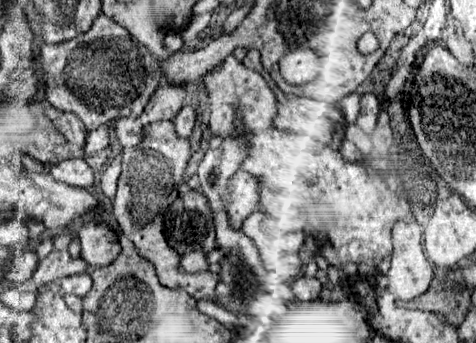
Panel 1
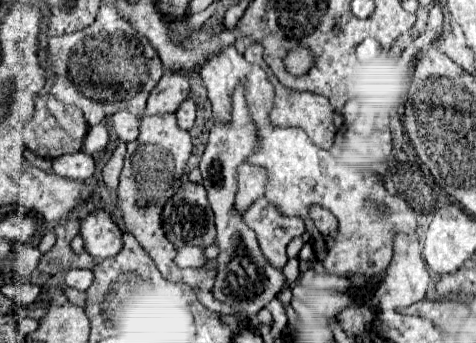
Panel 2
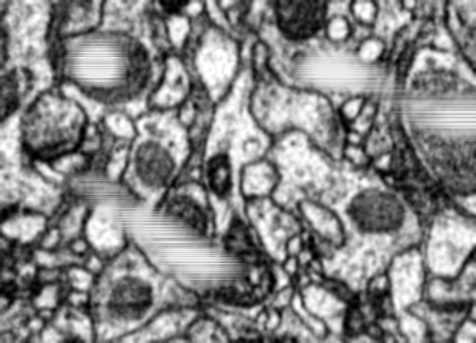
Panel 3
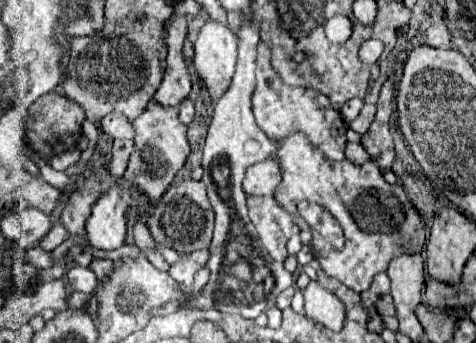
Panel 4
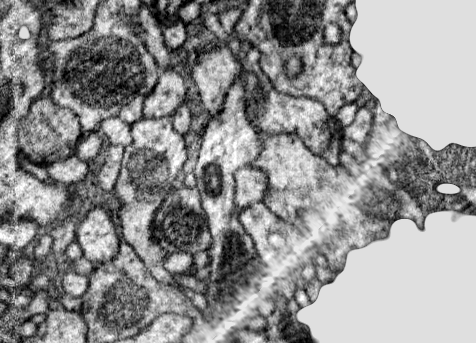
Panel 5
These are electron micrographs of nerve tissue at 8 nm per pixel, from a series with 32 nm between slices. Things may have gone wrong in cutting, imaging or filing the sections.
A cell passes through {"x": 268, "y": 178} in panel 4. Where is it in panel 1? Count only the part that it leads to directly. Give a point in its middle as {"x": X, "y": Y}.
{"x": 246, "y": 189}

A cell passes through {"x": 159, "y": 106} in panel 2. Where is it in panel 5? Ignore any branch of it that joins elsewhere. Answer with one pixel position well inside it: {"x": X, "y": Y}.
{"x": 170, "y": 92}

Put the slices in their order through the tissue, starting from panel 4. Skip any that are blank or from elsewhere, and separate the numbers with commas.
4, 3, 5, 2, 1

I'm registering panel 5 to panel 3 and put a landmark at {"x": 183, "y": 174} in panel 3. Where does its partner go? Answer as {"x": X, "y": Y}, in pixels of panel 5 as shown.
{"x": 178, "y": 179}

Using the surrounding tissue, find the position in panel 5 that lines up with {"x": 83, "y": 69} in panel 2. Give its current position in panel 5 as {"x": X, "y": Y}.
{"x": 78, "y": 74}

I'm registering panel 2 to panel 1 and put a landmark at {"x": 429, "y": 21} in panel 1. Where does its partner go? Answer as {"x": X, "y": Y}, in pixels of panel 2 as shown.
{"x": 428, "y": 27}

